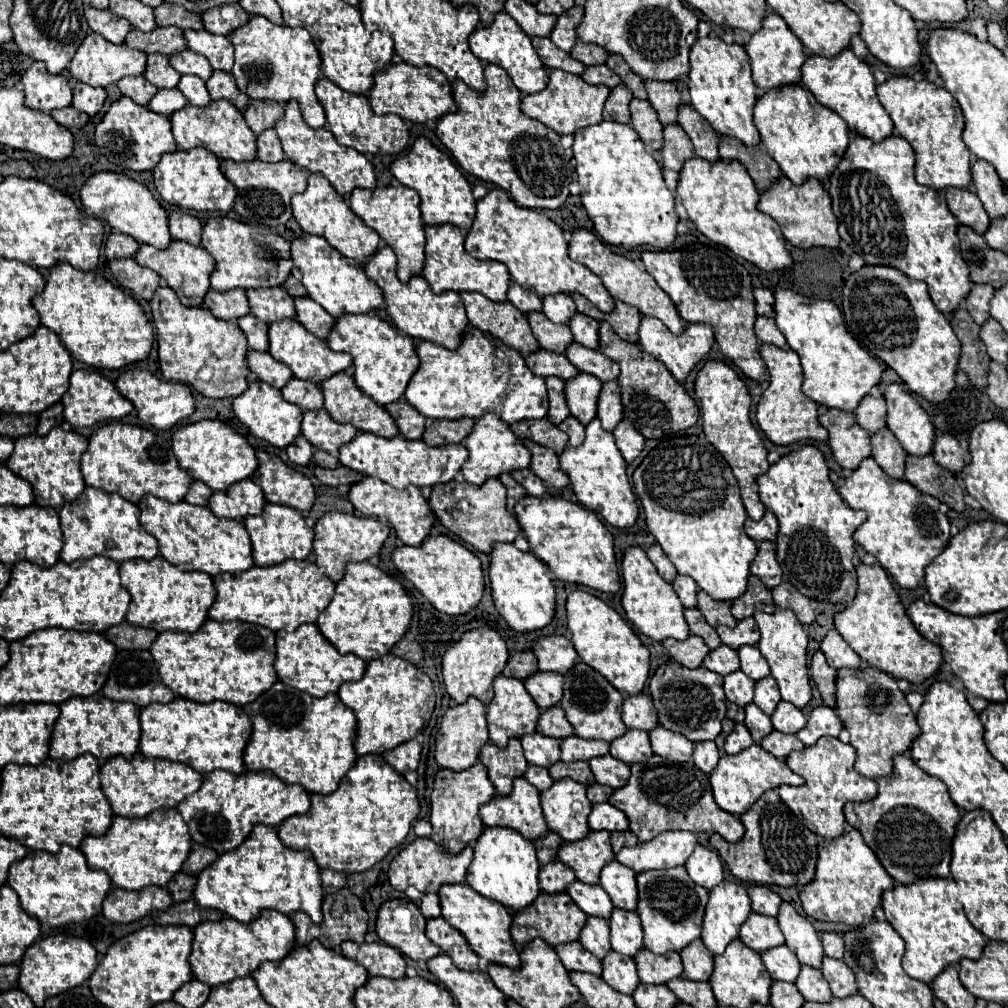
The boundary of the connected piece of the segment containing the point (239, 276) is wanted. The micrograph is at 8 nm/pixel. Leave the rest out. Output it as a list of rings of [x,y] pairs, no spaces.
[[[224,216],[210,218],[202,226],[202,248],[206,248],[216,260],[216,268],[210,276],[212,290],[226,292],[232,288],[262,288],[280,286],[292,270],[290,242],[278,234],[262,234],[258,228],[230,220]]]

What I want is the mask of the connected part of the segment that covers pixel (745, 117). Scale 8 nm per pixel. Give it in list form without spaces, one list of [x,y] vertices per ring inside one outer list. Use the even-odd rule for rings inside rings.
[[[698,38],[690,52],[690,98],[698,114],[702,114],[710,126],[726,136],[742,140],[746,146],[760,142],[758,130],[752,122],[752,108],[758,98],[758,88],[752,82],[750,60],[740,44],[726,44],[720,38]]]

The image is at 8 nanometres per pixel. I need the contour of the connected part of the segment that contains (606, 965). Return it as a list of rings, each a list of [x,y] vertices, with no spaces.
[[[610,950],[602,960],[602,980],[616,988],[622,994],[632,994],[640,982],[636,974],[636,964],[628,956],[620,956],[620,952]]]

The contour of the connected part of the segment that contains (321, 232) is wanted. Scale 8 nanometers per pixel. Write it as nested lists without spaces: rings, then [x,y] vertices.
[[[310,174],[306,190],[292,196],[292,214],[306,234],[324,236],[338,252],[354,258],[358,264],[364,264],[364,260],[372,256],[380,244],[380,236],[350,210],[348,202],[332,188],[332,184],[322,174]]]

